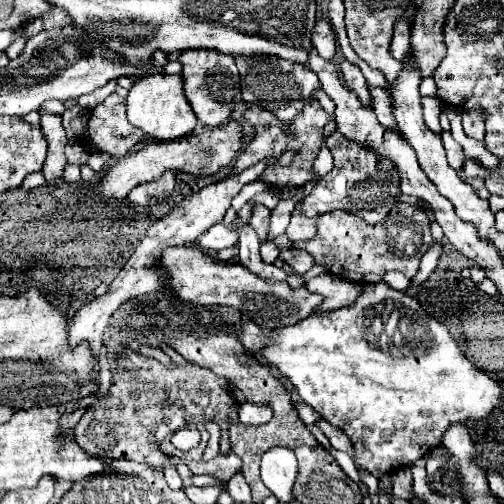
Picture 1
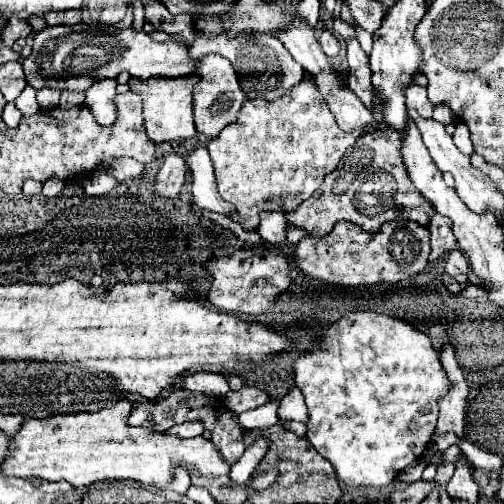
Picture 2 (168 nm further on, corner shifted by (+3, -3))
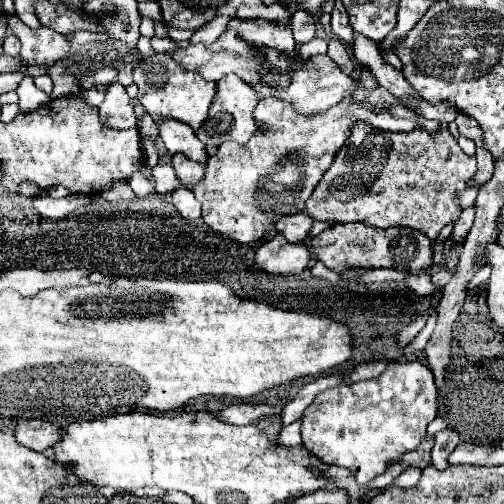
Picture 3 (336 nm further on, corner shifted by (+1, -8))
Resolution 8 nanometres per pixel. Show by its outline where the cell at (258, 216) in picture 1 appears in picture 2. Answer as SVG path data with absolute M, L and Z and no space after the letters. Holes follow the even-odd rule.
M275 211L261 213L261 223L257 227L257 233L263 237L263 241L267 245L283 243L285 229L287 229L287 217L285 215L275 213Z

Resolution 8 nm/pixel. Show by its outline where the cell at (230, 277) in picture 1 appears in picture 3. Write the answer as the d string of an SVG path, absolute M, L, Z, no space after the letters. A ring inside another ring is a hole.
M277 232L271 240L259 246L255 260L259 268L271 274L301 274L311 260L311 252L305 244L291 244Z

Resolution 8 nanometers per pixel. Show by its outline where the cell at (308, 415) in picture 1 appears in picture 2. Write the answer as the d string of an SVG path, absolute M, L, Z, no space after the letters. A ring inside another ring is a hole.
M241 387L239 391L229 391L223 399L223 403L233 411L233 413L243 413L249 409L259 407L261 403L269 403L273 401L273 397L267 391L261 391L257 387Z

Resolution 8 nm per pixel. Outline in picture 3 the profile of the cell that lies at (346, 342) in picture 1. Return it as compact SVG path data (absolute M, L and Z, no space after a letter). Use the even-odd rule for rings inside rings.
M389 362L387 370L373 380L361 380L353 384L339 384L321 392L309 408L303 412L303 444L315 456L327 464L347 468L355 472L359 484L367 484L375 476L387 470L391 460L399 460L405 452L417 448L427 434L425 428L437 418L437 386L433 372L421 362Z

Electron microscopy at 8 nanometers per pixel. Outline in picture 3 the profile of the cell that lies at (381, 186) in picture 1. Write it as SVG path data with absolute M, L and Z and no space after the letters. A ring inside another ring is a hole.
M445 120L439 122L439 132L431 136L423 128L415 132L383 132L379 130L379 154L375 156L375 128L359 122L351 128L345 148L341 148L307 200L307 214L315 220L333 222L365 222L377 228L407 226L421 230L429 240L435 240L443 226L457 222L461 208L457 194L467 188L477 172L475 158L467 156Z

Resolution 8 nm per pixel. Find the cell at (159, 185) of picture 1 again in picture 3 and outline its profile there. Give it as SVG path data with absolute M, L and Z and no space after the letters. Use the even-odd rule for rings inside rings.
M174 154L171 158L171 163L177 176L179 176L179 180L181 180L185 186L197 184L197 182L203 178L205 164L191 162L191 160L187 160L187 156L183 156L183 154Z

